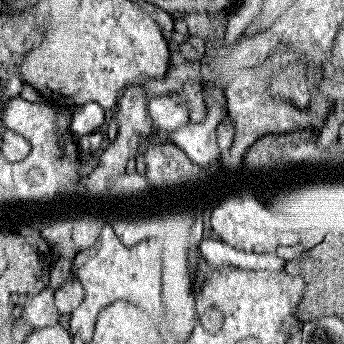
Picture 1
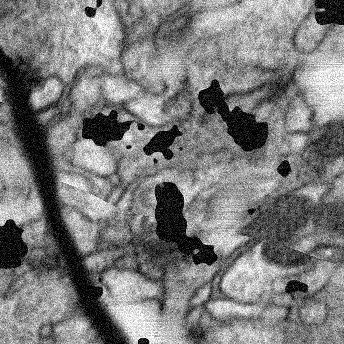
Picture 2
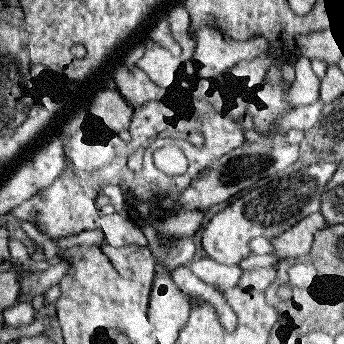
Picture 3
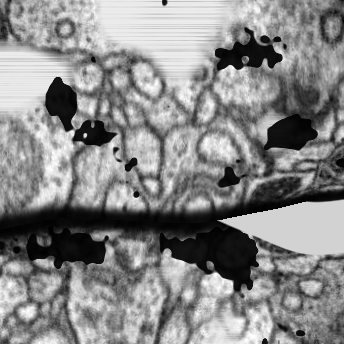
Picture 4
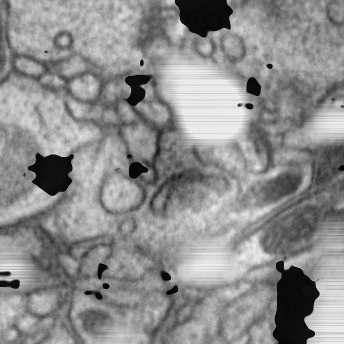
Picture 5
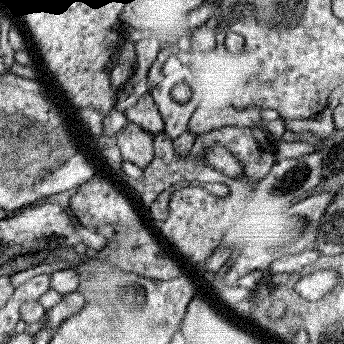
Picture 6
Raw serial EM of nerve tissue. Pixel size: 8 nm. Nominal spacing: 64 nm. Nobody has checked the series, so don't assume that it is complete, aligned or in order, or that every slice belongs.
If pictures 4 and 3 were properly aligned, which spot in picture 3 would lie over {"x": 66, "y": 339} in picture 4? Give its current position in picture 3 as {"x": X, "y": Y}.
{"x": 55, "y": 337}

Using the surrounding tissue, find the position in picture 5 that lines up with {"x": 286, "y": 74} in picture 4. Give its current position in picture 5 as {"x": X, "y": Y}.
{"x": 283, "y": 75}

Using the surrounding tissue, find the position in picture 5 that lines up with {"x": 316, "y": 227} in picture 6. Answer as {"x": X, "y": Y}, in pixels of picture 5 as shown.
{"x": 312, "y": 227}

